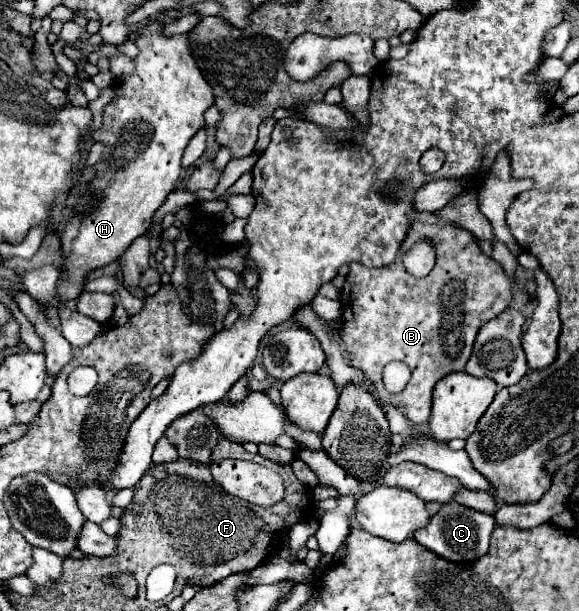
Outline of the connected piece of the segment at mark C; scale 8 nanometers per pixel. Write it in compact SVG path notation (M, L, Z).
M447 502L441 506L441 510L429 520L429 524L425 524L425 528L419 528L413 538L429 548L431 552L435 552L437 556L443 556L451 562L473 562L479 556L483 556L489 548L489 536L493 532L495 526L495 518L485 514L485 512L477 512L473 508L465 508L457 502Z

